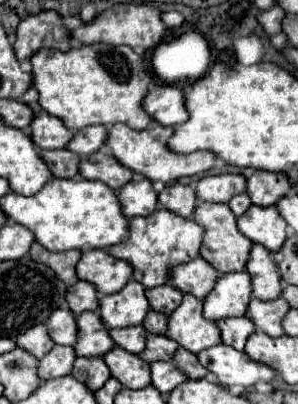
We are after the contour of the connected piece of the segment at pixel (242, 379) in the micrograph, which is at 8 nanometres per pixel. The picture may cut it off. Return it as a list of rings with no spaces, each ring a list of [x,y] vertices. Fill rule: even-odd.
[[[217,344],[213,348],[207,348],[197,354],[201,366],[205,366],[209,372],[213,372],[221,386],[243,386],[251,388],[257,382],[269,382],[273,380],[273,372],[259,362],[251,362],[247,354],[227,348],[225,344]]]

